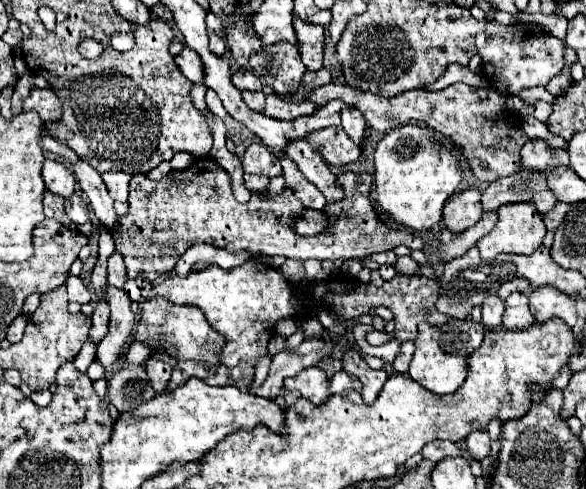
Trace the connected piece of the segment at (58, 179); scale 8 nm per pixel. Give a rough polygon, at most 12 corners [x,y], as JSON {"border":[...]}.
{"border":[[44,160],[42,178],[50,192],[68,198],[74,172],[62,162]]}

